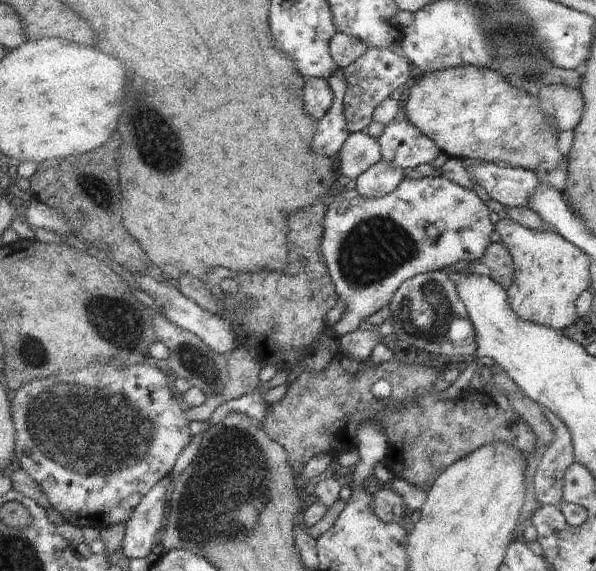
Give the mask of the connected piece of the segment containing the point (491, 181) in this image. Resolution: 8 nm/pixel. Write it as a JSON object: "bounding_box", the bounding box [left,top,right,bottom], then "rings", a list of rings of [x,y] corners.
{"bounding_box":[464,161,539,208],"rings":[[[465,161],[464,166],[488,197],[505,208],[528,208],[529,197],[539,182],[539,175],[526,168],[473,161]]]}

